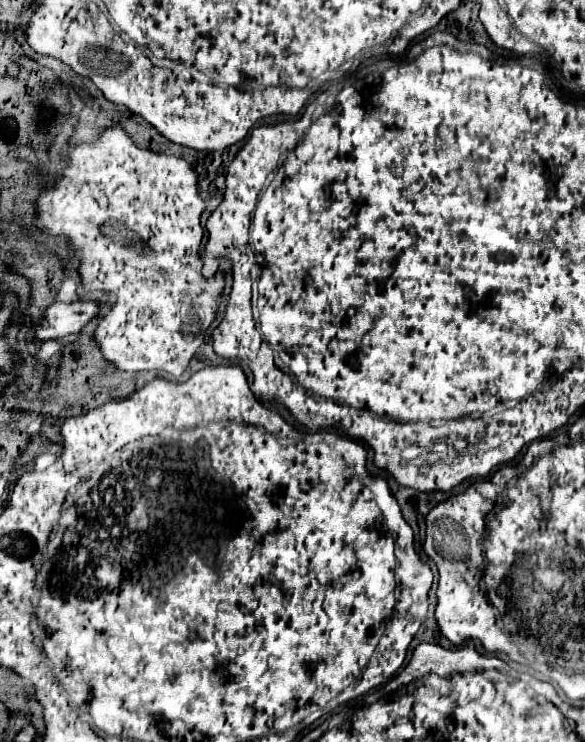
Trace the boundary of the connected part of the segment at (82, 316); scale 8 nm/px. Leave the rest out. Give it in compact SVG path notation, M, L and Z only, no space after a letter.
M55 301L45 313L47 321L41 327L37 327L37 337L39 339L61 339L67 335L75 335L91 319L99 315L101 307L103 305L97 301L73 301L73 303Z

